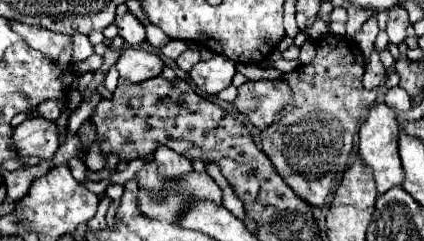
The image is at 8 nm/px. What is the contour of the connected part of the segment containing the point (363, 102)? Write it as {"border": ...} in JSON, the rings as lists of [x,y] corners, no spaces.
{"border":[[[326,35],[324,39],[316,41],[316,57],[308,65],[300,65],[298,69],[280,75],[280,81],[292,87],[292,103],[284,107],[280,117],[260,133],[262,151],[268,155],[268,159],[272,161],[284,183],[300,199],[304,199],[314,207],[322,207],[326,203],[338,175],[348,167],[348,155],[352,151],[354,135],[360,129],[362,111],[376,103],[376,91],[368,91],[362,87],[362,75],[364,75],[362,51],[358,49],[352,37],[338,37],[338,35]]]}

